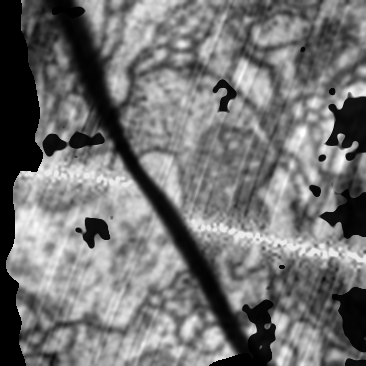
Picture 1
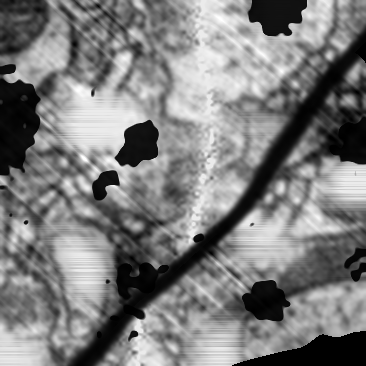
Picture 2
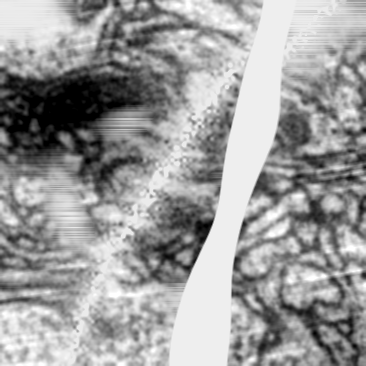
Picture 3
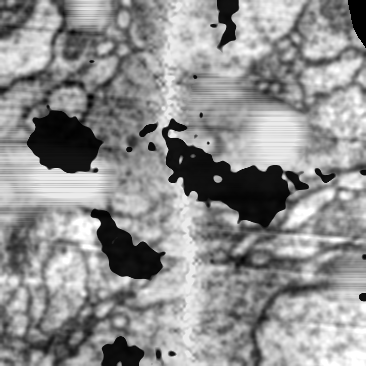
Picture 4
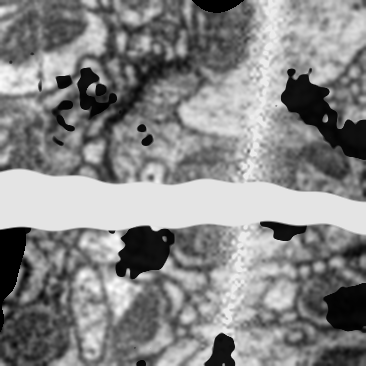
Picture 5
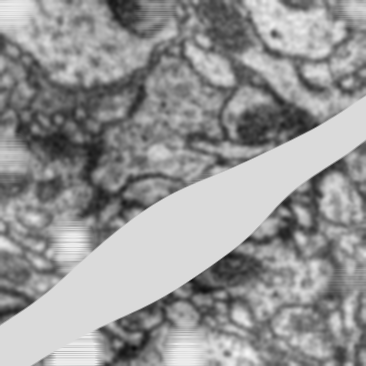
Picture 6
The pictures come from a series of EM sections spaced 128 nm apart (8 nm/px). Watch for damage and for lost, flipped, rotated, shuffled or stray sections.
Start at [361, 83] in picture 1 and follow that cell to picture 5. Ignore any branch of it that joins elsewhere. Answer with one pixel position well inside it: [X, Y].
[173, 358]

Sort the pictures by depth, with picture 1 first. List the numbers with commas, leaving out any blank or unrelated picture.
1, 5, 2, 4, 6, 3

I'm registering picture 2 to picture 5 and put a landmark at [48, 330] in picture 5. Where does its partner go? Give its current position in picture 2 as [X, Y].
[33, 301]

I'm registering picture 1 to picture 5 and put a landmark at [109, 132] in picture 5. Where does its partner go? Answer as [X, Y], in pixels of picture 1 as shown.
[157, 86]

